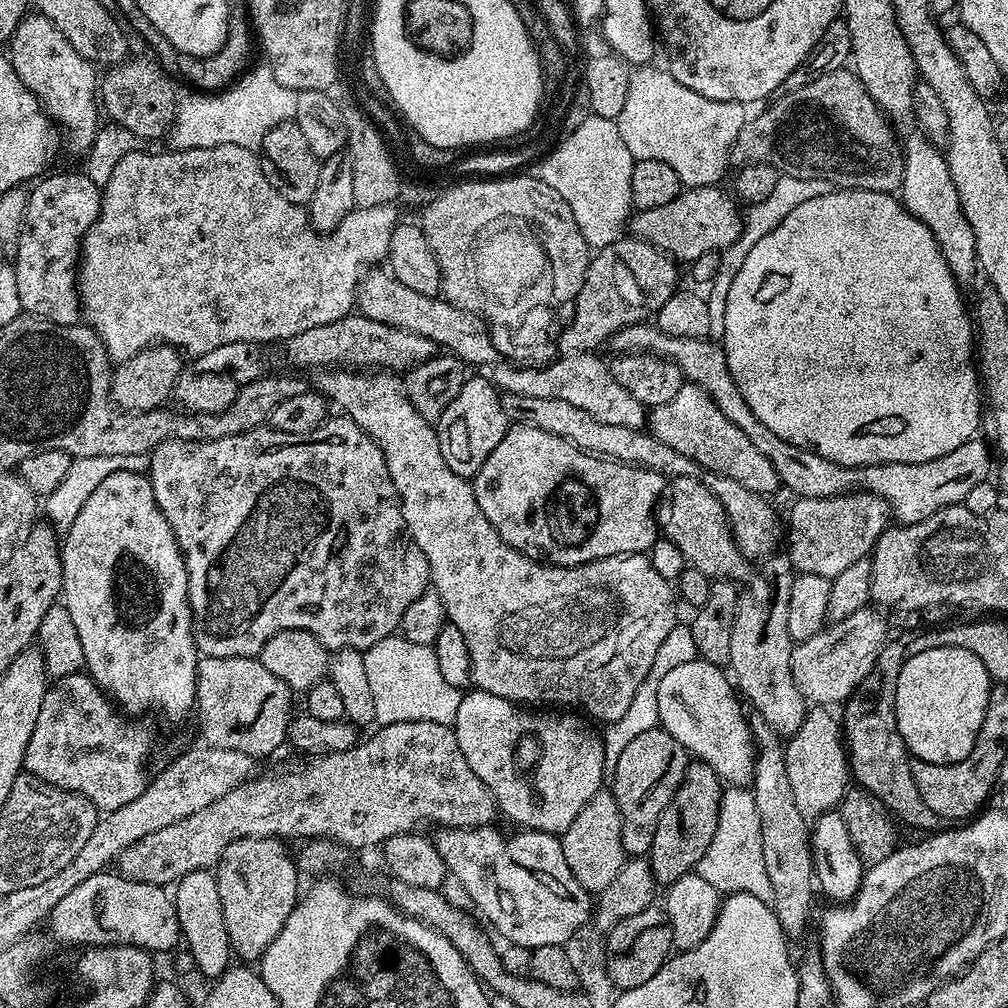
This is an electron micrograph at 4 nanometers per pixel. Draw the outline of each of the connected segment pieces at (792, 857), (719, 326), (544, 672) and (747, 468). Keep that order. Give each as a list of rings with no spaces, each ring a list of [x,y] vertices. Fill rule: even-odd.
[[[753,715],[750,720],[750,731],[754,741],[754,763],[752,766],[752,779],[750,781],[750,791],[754,802],[760,811],[760,821],[762,822],[762,850],[766,858],[766,874],[770,874],[770,887],[774,889],[774,898],[772,899],[772,910],[775,912],[778,922],[782,926],[785,937],[793,938],[792,936],[800,936],[804,932],[804,927],[808,924],[808,914],[812,910],[812,888],[814,892],[814,877],[812,874],[812,842],[810,839],[810,824],[809,821],[798,810],[798,806],[794,806],[794,794],[790,794],[790,782],[786,778],[786,762],[784,761],[784,744],[781,737],[776,735],[774,729],[765,722],[760,716]]]
[[[781,174],[778,178],[778,186],[774,186],[774,194],[770,194],[767,202],[751,205],[747,209],[744,230],[733,244],[726,246],[719,252],[718,274],[714,274],[711,285],[706,292],[708,309],[710,310],[708,336],[711,339],[717,342],[724,339],[726,294],[730,294],[730,285],[734,283],[734,274],[738,274],[738,270],[742,270],[742,262],[746,262],[746,254],[750,254],[750,250],[754,250],[754,242],[758,242],[758,238],[766,238],[766,234],[770,234],[770,230],[774,230],[774,226],[778,226],[778,222],[782,222],[782,218],[786,218],[786,214],[790,214],[790,210],[794,210],[794,206],[802,206],[802,202],[810,202],[810,198],[818,198],[820,194],[819,187],[806,186],[805,181]]]
[[[320,370],[315,373],[316,384],[321,396],[327,398],[333,405],[336,404],[341,413],[357,426],[382,450],[386,458],[386,466],[390,470],[390,478],[394,482],[394,490],[400,499],[400,509],[404,515],[404,525],[412,536],[413,542],[422,550],[428,563],[430,584],[434,591],[442,598],[444,603],[444,615],[458,630],[462,630],[462,638],[466,640],[466,650],[470,654],[470,674],[472,684],[486,694],[494,694],[498,698],[506,698],[512,703],[521,706],[555,706],[560,710],[579,710],[585,717],[593,716],[596,720],[604,720],[605,725],[612,724],[622,714],[626,714],[634,694],[638,694],[638,686],[650,674],[654,654],[658,654],[658,646],[666,639],[666,634],[678,623],[676,616],[676,604],[674,599],[673,585],[662,575],[654,570],[647,555],[631,552],[625,556],[611,556],[594,562],[579,564],[573,568],[559,568],[557,564],[545,564],[539,560],[532,560],[523,556],[518,550],[514,550],[500,538],[498,530],[494,530],[491,522],[482,514],[482,510],[476,501],[476,495],[471,483],[465,477],[454,474],[450,466],[446,466],[446,458],[442,458],[440,439],[436,436],[436,429],[410,402],[410,398],[404,389],[403,379],[399,375],[387,370]]]
[[[685,383],[670,398],[670,402],[662,402],[662,406],[651,409],[646,416],[646,428],[652,435],[657,436],[666,446],[678,450],[678,454],[686,454],[705,473],[734,478],[734,482],[742,482],[746,490],[769,494],[775,488],[781,487],[778,474],[770,462],[766,462],[750,438],[734,426],[724,415],[716,409],[712,400],[697,384]]]

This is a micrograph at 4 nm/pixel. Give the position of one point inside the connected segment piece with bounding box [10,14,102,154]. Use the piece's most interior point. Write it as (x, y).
(66, 84)

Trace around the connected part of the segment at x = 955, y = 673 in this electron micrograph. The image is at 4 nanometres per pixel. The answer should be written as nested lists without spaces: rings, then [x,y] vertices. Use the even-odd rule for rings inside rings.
[[[954,646],[931,648],[911,653],[900,666],[896,690],[896,722],[904,745],[915,759],[927,764],[953,764],[962,762],[978,738],[982,718],[986,714],[988,696],[994,690],[993,681],[978,654],[958,650]]]

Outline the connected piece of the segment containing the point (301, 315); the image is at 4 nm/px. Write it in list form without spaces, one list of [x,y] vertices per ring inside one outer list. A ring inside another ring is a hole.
[[[210,146],[209,148],[177,148],[168,152],[144,152],[137,150],[126,154],[114,172],[110,174],[100,193],[100,213],[90,226],[80,244],[78,261],[78,291],[80,311],[87,327],[96,331],[96,337],[104,343],[108,359],[112,362],[134,358],[143,348],[157,344],[169,345],[189,357],[210,354],[218,346],[230,346],[230,342],[243,340],[265,346],[271,340],[283,342],[302,330],[314,330],[314,326],[326,326],[353,311],[356,302],[356,287],[364,273],[379,265],[387,257],[390,234],[394,234],[398,217],[392,204],[353,208],[332,232],[318,232],[308,221],[307,211],[301,205],[290,202],[270,186],[264,173],[261,157],[246,146]]]

